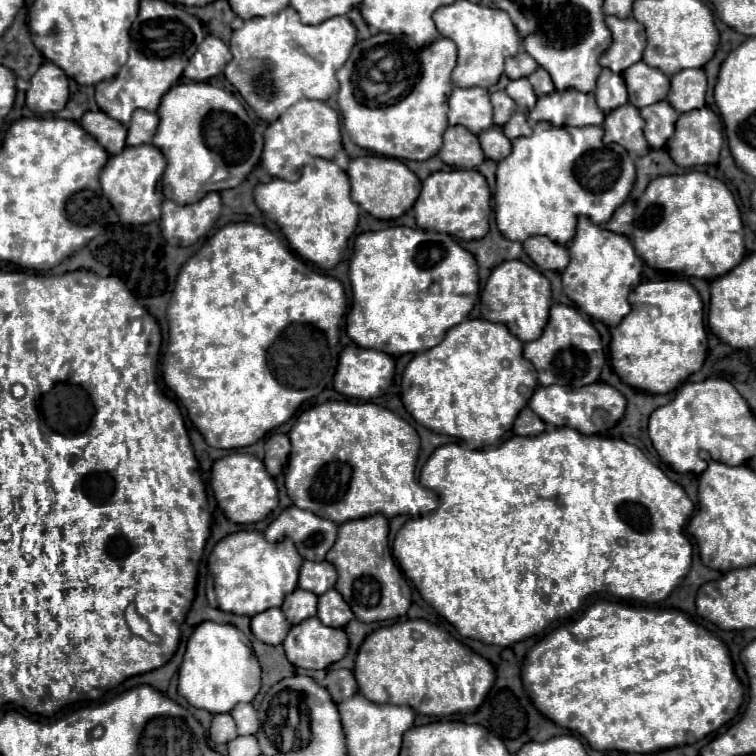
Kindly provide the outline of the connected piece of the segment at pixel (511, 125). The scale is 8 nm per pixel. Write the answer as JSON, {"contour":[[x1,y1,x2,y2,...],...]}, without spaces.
{"contour":[[516,112,516,114,508,120,508,124,502,126,502,130,504,130,504,134,506,134,510,140,532,134,532,128,530,128,530,124,528,124,524,112]]}

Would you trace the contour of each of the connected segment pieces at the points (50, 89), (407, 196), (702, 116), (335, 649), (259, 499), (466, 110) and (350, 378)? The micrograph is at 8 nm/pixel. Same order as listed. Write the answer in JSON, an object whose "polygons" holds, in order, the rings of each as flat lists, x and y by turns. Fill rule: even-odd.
{"polygons":[[[44,62,30,80,26,106,38,114,58,112,66,106,68,96,68,78,64,70,60,70,52,62]],[[376,154,352,158,348,166,348,176,352,184,352,200,360,204,362,210,380,220,392,220,402,216,408,208,412,208,412,204,420,194,418,176,404,162,396,158,386,158]],[[704,106,700,110,680,114,666,150,678,166,690,168,716,164,723,143,722,120,708,106]],[[306,618,292,626,282,644,294,666,310,670,324,670,348,652,346,632,342,628,332,630,318,618]],[[234,452,214,462,210,486,214,490,218,506,224,510,226,518,236,524,252,524,264,520,278,506,278,490,274,478,266,472,264,462,254,454]],[[454,88,448,98,448,106,448,122,464,126,472,130,472,134,480,134,494,126,490,92,486,88]],[[346,346,336,368,334,388,360,400,374,400,382,396,394,378,394,358,378,350,360,346]]]}

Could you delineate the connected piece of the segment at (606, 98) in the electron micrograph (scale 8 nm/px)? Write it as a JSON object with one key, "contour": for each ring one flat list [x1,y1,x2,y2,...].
{"contour":[[604,68,600,78,598,78,598,88,596,88,596,102,604,112,616,110,616,106,622,106,628,102,626,94,626,84,620,74,612,74,612,70]]}

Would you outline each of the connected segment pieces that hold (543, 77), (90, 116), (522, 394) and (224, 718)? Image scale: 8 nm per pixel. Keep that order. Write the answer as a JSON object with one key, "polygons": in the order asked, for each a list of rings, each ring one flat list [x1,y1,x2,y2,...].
{"polygons":[[[538,68,534,74,530,74,528,80,530,80,530,84,532,84,532,88,534,88,534,92,538,96,544,96,544,94,554,92,554,84,550,80,550,74,546,70,542,70,542,68]],[[86,112,80,118,80,126,92,134,108,154,120,154,126,146,126,126,122,126,118,120,110,118,106,112]],[[478,318,452,326,438,346,410,360,402,374,402,402,412,418,428,430,460,438,474,448,486,448,494,446,506,432,510,432,514,418,528,404,536,384,536,370,522,356,522,342,510,334,504,324]],[[214,714,212,716,212,726,210,726,210,740,216,744,230,742,236,738,236,722,230,714]]]}

